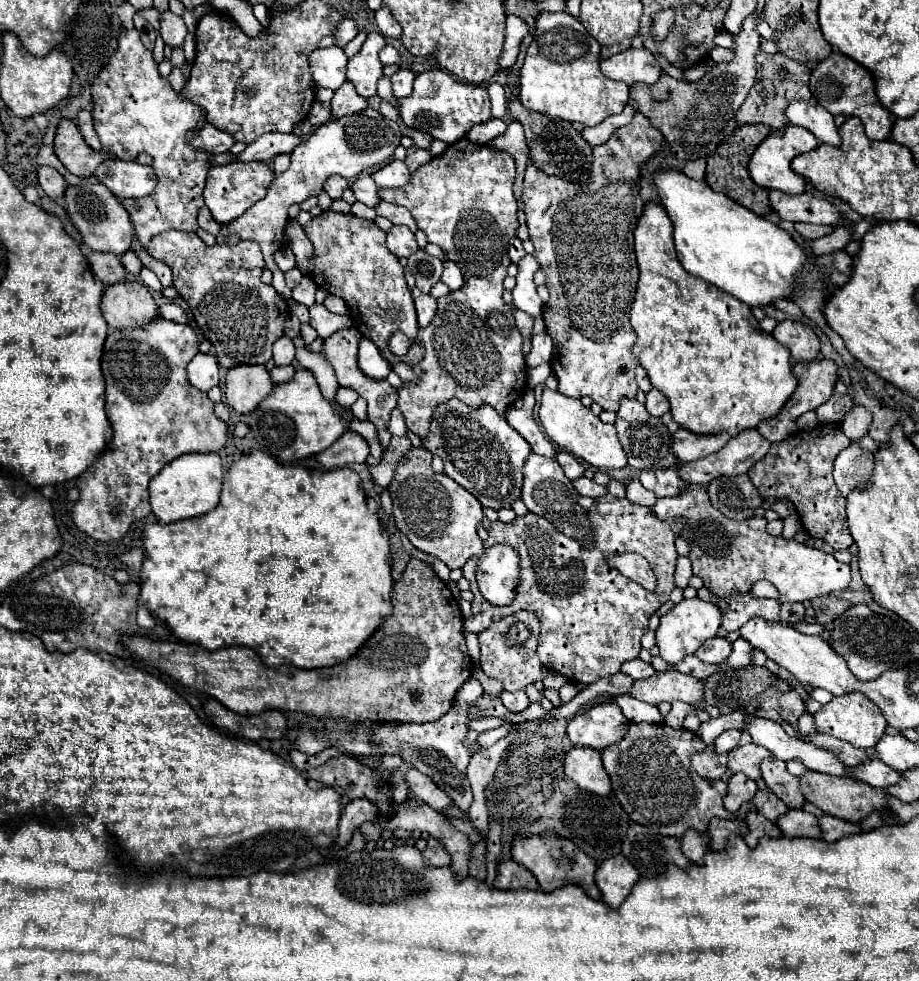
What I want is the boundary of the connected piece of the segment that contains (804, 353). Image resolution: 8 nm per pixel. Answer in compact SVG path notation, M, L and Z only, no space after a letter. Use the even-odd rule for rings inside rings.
M783 321L773 329L773 337L777 343L791 351L793 361L813 361L819 353L819 337L809 325L799 321Z

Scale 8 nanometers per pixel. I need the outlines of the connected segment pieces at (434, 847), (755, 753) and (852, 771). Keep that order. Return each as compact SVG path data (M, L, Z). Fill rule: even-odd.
M429 837L427 839L427 847L423 851L425 859L429 865L437 865L437 867L443 867L443 865L449 865L451 863L451 855L447 853L447 849L441 845L439 839L435 837Z
M743 745L737 747L729 753L729 769L731 773L745 773L749 779L759 779L761 777L761 761L773 757L771 751L759 745Z
M877 757L867 759L865 763L861 763L857 767L849 767L849 775L853 779L861 779L863 783L867 783L871 787L881 787L881 789L885 789L901 779L901 773L893 771L891 767L881 763Z

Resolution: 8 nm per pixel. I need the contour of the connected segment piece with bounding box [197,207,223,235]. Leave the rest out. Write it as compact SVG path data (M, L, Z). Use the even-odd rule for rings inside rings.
M201 207L199 209L197 221L199 221L199 227L205 229L205 231L209 231L211 235L217 235L217 231L223 227L223 225L217 225L217 221L211 217L211 211L207 207Z

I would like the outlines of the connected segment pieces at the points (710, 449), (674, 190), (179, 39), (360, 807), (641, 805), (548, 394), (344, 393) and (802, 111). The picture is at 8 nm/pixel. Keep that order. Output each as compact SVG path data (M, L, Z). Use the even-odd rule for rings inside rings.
M679 429L671 437L671 451L679 461L697 461L711 453L717 453L729 441L727 433L717 435L695 435L687 429Z
M675 169L655 171L653 181L659 193L659 201L665 207L669 219L673 221L673 239L677 257L687 273L741 299L749 307L765 307L777 299L787 299L793 293L793 283L805 263L805 253L797 247L797 243L791 239L787 231L765 221L753 211L741 207L727 195L713 191L705 181L695 181L681 171Z
M171 11L161 13L161 39L165 41L165 45L169 45L171 49L181 49L185 35L187 35L187 27L183 23L181 17L173 15Z
M353 799L351 803L347 803L347 807L343 809L341 821L339 821L339 837L337 837L337 845L345 847L351 839L353 829L357 829L363 821L373 821L377 819L379 809L375 807L373 801L369 799Z
M629 723L627 735L619 743L613 743L601 751L603 767L613 783L613 795L625 807L627 815L643 827L651 827L659 831L661 835L671 835L677 839L681 839L685 829L695 829L695 831L705 833L711 817L733 817L723 807L727 785L721 779L709 781L709 779L699 777L693 771L691 761L687 759L687 747L705 747L705 743L701 741L697 733L687 731L687 729L673 729L663 723L655 723L655 725L653 723Z
M543 387L541 395L541 409L539 409L539 421L555 445L575 457L581 457L587 461L591 467L601 469L601 471L611 471L611 469L623 469L627 467L627 455L619 443L617 431L613 425L603 423L597 415L591 413L589 407L583 407L579 399L561 395L559 391L553 391L549 387Z
M339 387L336 393L337 402L344 407L351 407L358 397L359 395L356 391L346 387Z
M793 101L787 107L787 117L791 125L799 125L809 129L821 143L839 147L841 137L837 133L837 127L833 123L833 115L827 113L821 105L811 105L805 101Z

